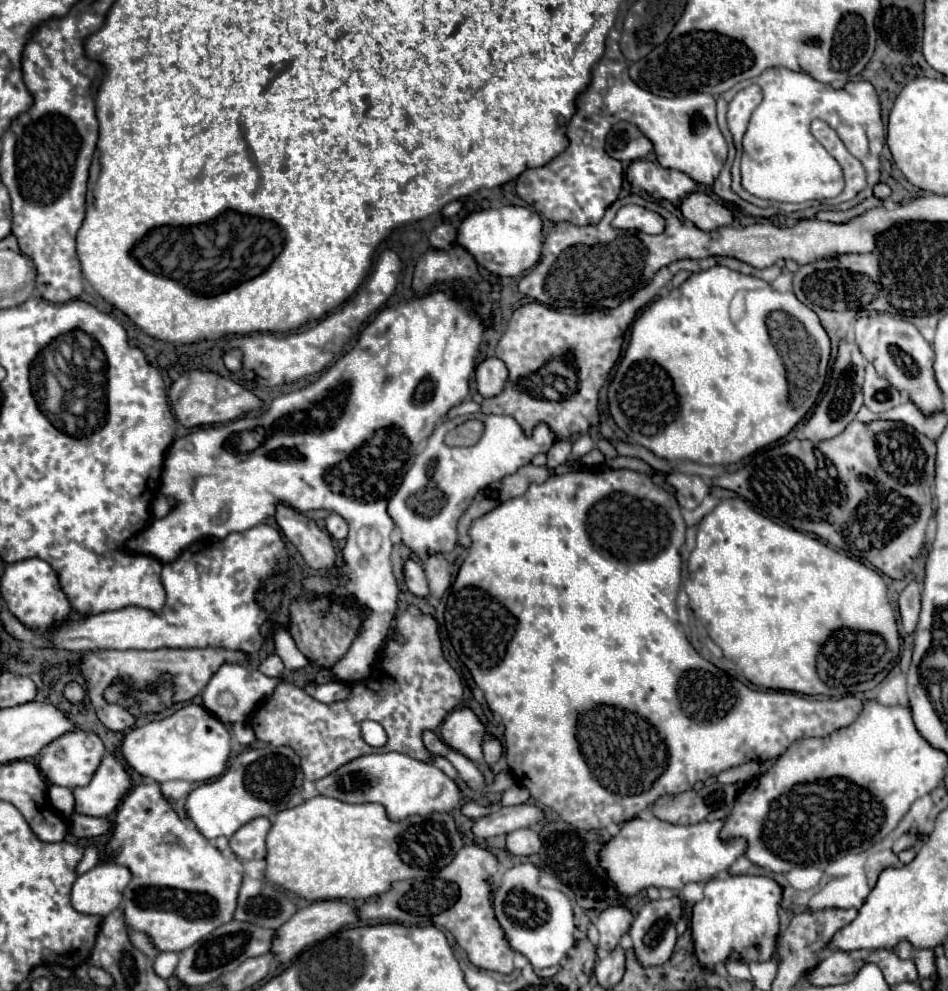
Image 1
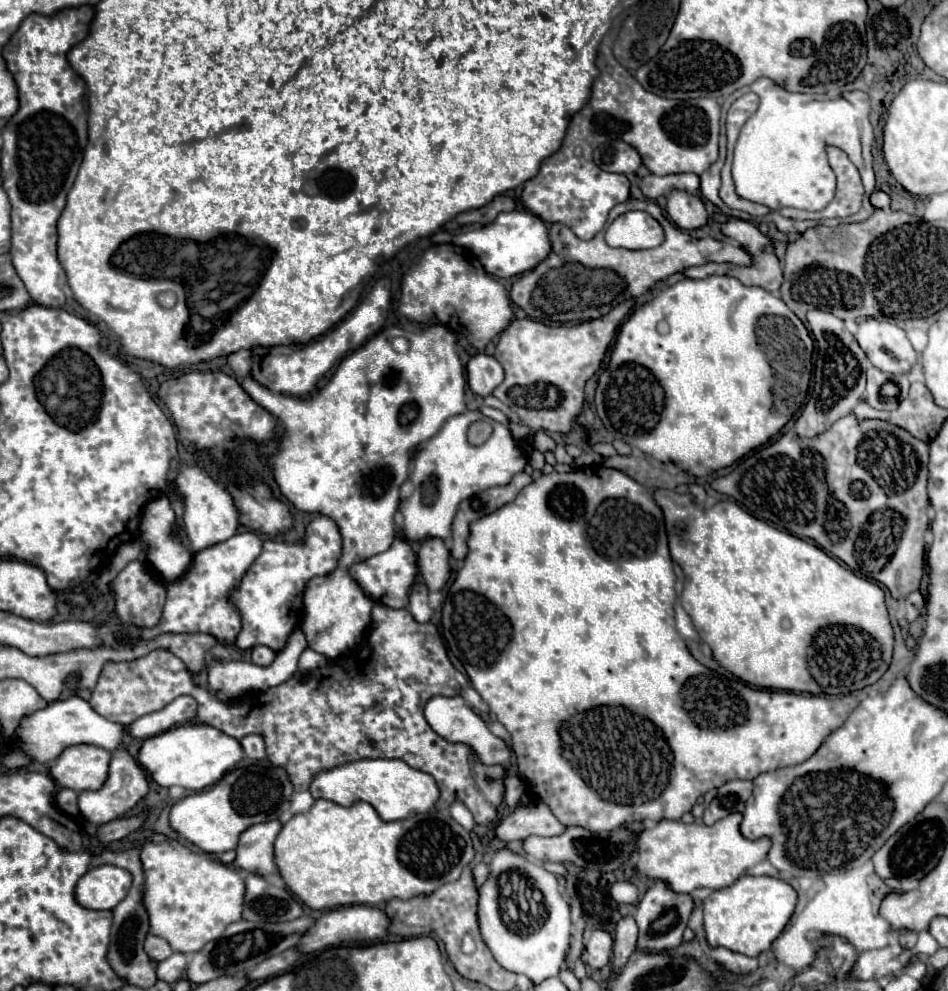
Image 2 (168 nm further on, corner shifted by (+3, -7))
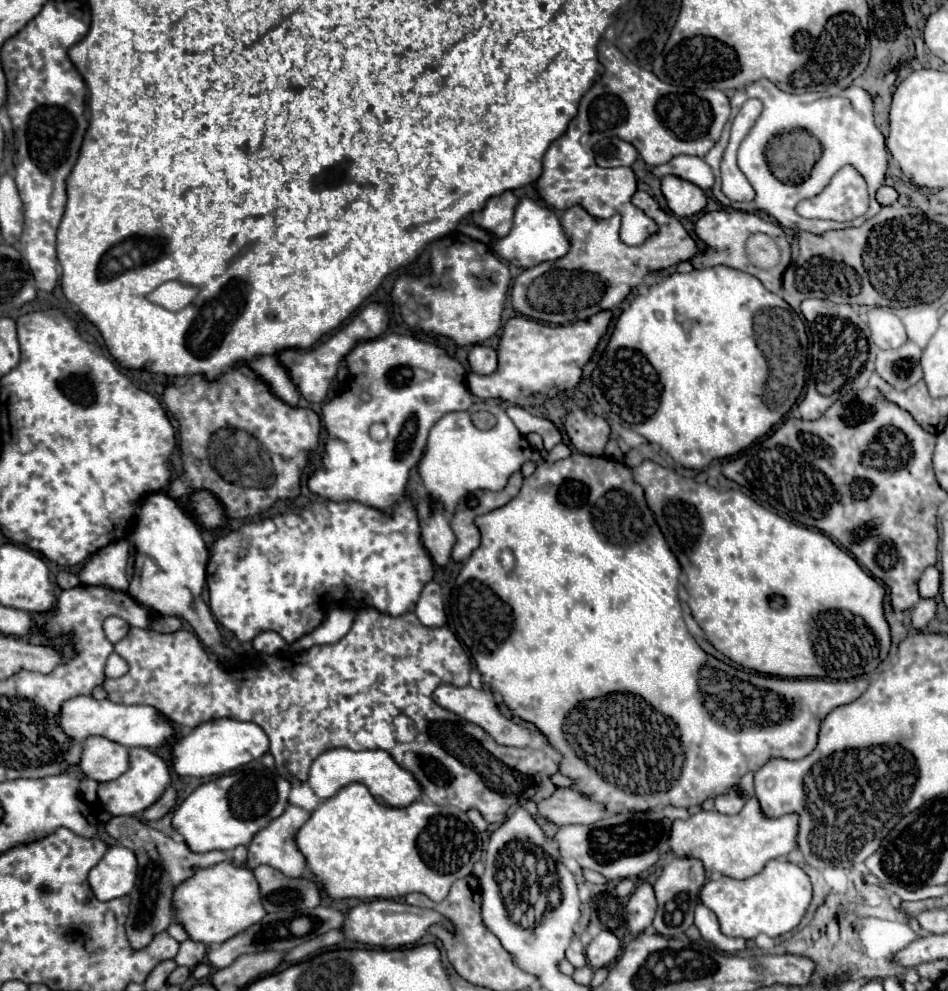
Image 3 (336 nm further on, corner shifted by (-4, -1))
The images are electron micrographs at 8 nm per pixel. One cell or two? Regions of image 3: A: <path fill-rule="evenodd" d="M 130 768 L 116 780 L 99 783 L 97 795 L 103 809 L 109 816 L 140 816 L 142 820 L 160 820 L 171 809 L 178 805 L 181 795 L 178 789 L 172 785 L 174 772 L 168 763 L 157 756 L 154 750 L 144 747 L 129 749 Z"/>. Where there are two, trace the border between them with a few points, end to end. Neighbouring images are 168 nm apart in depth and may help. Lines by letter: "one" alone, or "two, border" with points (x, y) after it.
A: two, border (172, 785), (142, 813), (141, 817)

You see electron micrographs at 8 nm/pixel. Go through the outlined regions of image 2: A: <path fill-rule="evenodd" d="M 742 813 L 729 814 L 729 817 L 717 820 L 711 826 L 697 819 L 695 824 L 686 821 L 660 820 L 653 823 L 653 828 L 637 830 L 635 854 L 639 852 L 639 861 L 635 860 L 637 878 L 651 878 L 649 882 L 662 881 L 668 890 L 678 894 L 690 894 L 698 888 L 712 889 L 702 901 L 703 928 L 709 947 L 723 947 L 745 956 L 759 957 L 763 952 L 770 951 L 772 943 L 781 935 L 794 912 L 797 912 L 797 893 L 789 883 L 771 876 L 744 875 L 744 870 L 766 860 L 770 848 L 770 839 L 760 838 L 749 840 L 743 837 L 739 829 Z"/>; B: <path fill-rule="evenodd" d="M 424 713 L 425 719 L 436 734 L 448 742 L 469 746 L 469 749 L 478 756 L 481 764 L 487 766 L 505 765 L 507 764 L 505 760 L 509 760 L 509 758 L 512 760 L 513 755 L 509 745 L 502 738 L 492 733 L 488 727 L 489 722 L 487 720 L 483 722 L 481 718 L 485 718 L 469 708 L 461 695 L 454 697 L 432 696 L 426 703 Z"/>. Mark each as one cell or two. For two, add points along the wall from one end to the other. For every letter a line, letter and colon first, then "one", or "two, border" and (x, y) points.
A: two, border (744, 875), (741, 875), (729, 885), (712, 891)
B: one

